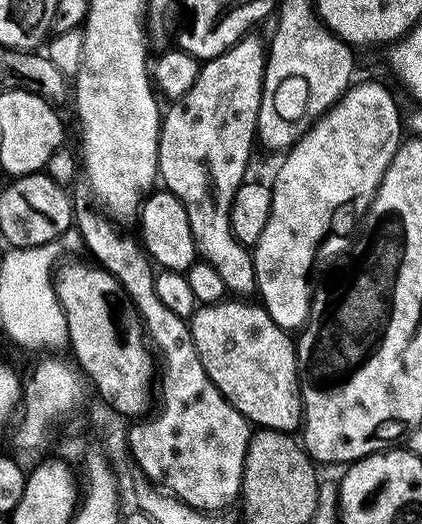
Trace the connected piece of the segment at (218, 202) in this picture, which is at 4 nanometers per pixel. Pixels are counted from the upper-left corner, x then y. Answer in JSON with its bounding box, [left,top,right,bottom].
[160,34,268,298]

